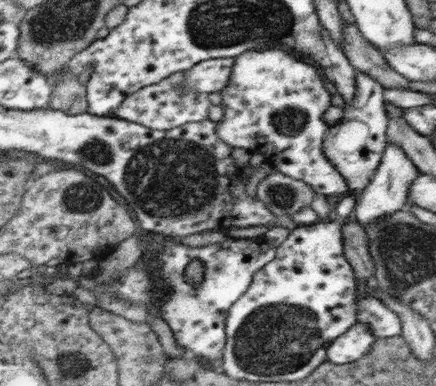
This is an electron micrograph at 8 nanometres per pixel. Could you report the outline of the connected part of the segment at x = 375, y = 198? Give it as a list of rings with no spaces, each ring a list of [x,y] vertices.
[[[387,142],[387,149],[384,150],[383,159],[374,177],[361,191],[360,198],[356,202],[352,219],[360,224],[368,224],[368,222],[376,222],[378,218],[403,210],[403,207],[407,205],[407,194],[412,185],[412,179],[416,179],[418,175],[420,175],[419,168],[408,158],[403,147],[394,142]]]

